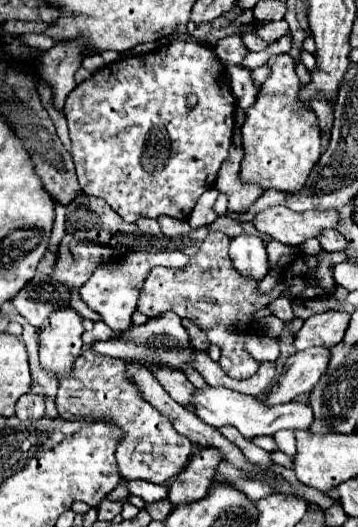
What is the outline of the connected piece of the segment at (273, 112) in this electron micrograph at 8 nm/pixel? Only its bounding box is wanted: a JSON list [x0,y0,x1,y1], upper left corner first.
[240,54,320,194]

